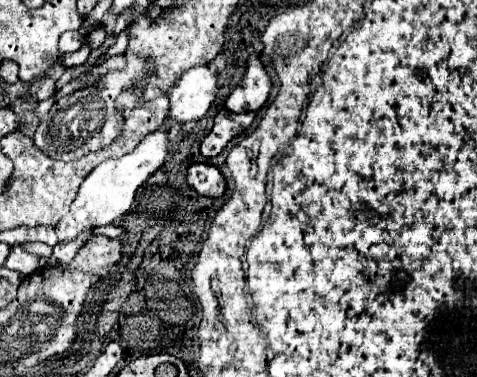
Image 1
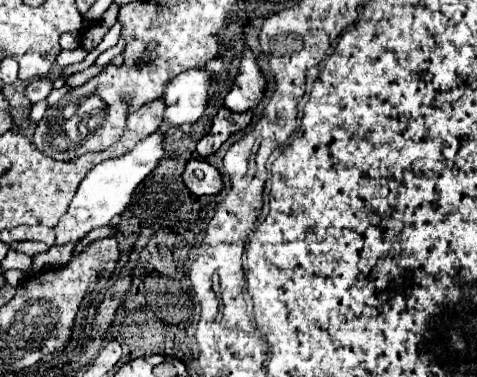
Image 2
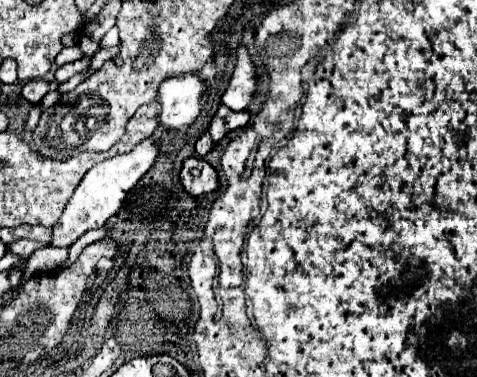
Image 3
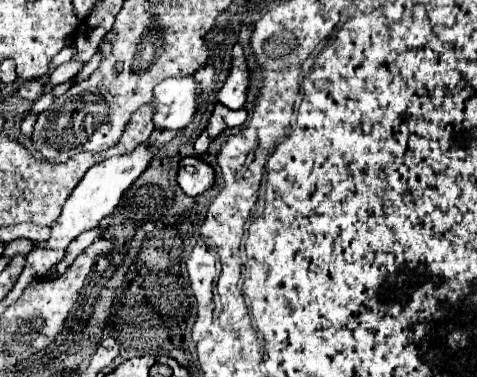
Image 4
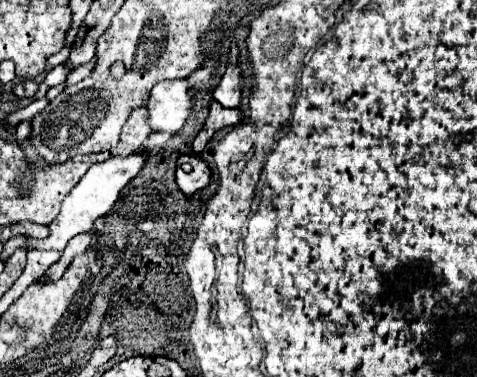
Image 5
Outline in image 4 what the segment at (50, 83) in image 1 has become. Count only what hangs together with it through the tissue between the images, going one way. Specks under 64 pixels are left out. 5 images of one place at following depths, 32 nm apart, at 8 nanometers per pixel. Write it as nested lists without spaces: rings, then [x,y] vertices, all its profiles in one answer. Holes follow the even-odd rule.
[[[22,82],[22,84],[18,86],[16,94],[18,94],[20,98],[24,98],[24,100],[34,102],[34,100],[38,100],[40,94],[42,94],[42,82]]]

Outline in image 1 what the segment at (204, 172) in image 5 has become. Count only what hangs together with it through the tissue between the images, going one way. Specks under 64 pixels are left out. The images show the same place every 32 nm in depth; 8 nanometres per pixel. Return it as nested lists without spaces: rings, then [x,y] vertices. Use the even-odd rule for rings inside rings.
[[[192,162],[186,170],[186,182],[198,194],[210,198],[222,196],[226,188],[226,180],[220,174],[220,170],[208,162]]]

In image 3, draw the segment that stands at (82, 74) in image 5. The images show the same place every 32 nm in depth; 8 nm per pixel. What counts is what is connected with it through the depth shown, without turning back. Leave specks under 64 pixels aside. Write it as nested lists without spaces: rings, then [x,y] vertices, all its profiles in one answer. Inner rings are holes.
[[[117,46],[108,49],[99,49],[99,51],[97,51],[95,55],[92,57],[88,70],[90,72],[97,71],[102,67],[102,65],[104,64],[104,62],[106,62],[106,60],[113,58],[114,56],[116,56],[116,54],[118,54]]]

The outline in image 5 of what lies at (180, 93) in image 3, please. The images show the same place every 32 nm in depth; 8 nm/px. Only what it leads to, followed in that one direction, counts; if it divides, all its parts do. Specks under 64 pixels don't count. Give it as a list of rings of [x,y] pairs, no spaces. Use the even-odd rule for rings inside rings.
[[[158,82],[144,106],[148,108],[148,124],[152,132],[176,134],[186,124],[188,110],[192,106],[192,100],[188,96],[188,82]]]

